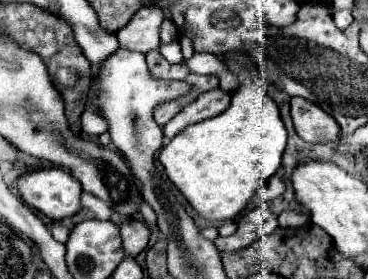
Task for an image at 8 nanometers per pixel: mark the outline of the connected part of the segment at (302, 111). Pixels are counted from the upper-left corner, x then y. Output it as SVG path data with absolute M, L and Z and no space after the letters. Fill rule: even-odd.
M294 96L290 102L290 114L296 134L302 140L314 144L332 144L338 140L340 126L334 122L334 118L306 98Z

